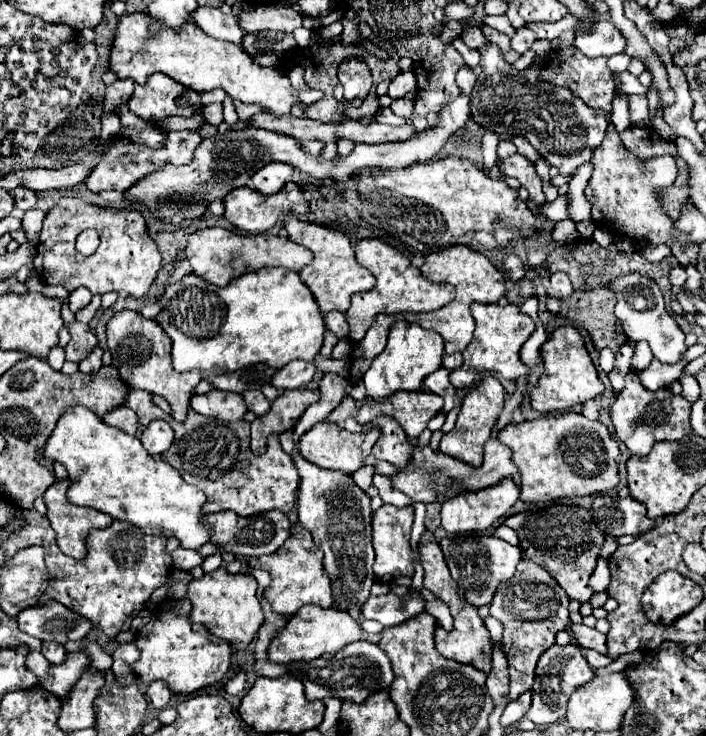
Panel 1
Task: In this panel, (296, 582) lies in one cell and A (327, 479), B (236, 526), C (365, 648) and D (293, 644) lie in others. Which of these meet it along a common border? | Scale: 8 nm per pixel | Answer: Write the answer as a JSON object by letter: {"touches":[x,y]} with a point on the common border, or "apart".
{"A":{"touches":[322,559]},"B":{"touches":[277,549]},"C":"apart","D":{"touches":[311,604]}}

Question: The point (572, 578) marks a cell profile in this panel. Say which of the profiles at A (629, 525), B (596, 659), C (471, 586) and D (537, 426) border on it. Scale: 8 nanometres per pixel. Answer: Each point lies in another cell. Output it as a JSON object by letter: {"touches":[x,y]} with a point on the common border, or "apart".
{"A":{"touches":[595,522]},"B":"apart","C":{"touches":[521,550]},"D":{"touches":[543,503]}}

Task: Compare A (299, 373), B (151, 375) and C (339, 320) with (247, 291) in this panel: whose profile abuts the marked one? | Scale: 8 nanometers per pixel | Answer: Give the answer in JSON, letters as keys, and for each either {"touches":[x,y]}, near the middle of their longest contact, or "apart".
{"A":{"touches":[292,360]},"B":{"touches":[170,351]},"C":{"touches":[325,323]}}

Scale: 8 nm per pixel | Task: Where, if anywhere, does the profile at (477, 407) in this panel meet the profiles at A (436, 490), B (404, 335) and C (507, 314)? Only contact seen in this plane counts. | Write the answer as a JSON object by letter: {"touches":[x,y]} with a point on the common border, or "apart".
{"A":{"touches":[467,462]},"B":"apart","C":{"touches":[487,375]}}

